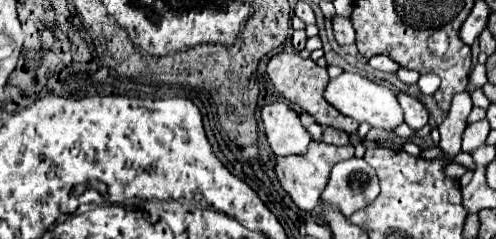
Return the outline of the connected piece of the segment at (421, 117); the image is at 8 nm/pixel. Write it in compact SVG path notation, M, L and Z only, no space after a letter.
M397 94L397 98L399 98L399 104L405 112L405 122L415 130L423 128L429 120L427 108L415 96L409 96L409 94Z

